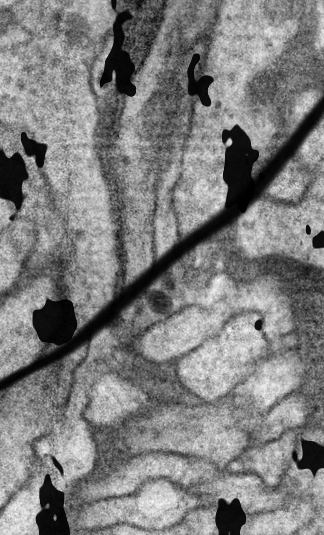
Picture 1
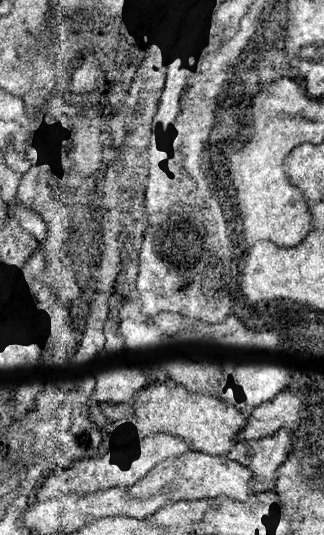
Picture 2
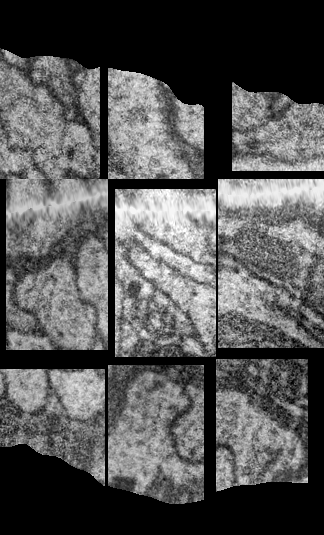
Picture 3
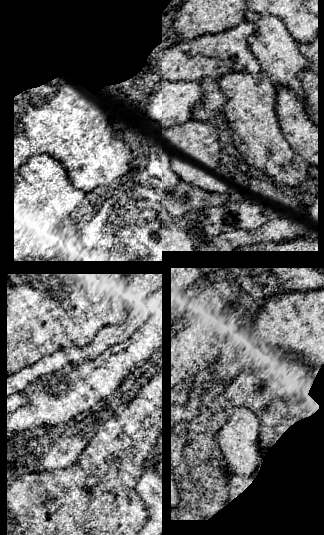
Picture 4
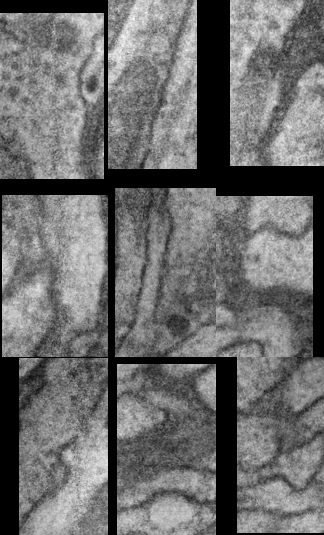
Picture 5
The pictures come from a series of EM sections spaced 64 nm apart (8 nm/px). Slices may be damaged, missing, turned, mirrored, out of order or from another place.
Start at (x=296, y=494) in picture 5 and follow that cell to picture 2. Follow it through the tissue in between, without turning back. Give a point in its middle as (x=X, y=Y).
(x=193, y=476)

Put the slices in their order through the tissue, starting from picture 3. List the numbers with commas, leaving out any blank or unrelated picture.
3, 5, 1, 4, 2

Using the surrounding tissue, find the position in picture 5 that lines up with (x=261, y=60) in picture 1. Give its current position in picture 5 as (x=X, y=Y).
(x=266, y=36)

